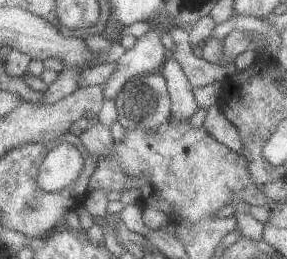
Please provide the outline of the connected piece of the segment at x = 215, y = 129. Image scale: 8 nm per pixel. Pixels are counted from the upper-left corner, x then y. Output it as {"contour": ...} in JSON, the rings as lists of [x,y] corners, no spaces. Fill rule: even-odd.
{"contour":[[[219,105],[210,106],[207,109],[203,126],[214,139],[227,145],[230,149],[240,152],[243,148],[239,129],[225,116],[223,108],[220,108]]]}

